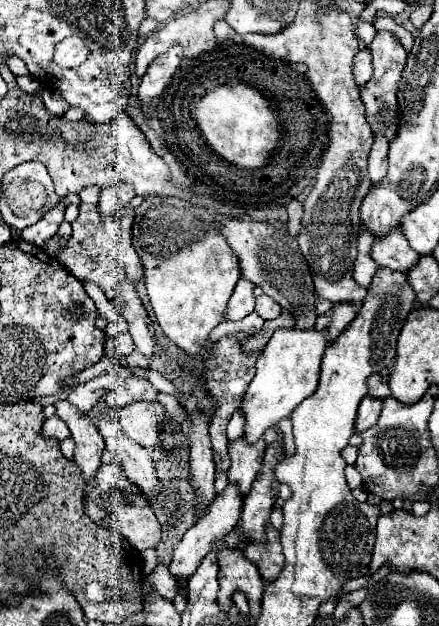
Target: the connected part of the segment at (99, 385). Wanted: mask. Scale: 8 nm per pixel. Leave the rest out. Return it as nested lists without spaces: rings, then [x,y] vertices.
[[[102,374],[102,376],[90,380],[90,382],[86,382],[86,384],[78,384],[78,386],[74,386],[74,388],[70,388],[66,400],[68,400],[72,406],[76,406],[82,414],[88,414],[88,412],[98,404],[98,400],[100,400],[108,390],[120,386],[120,382],[122,382],[122,380],[120,380],[118,376]]]

